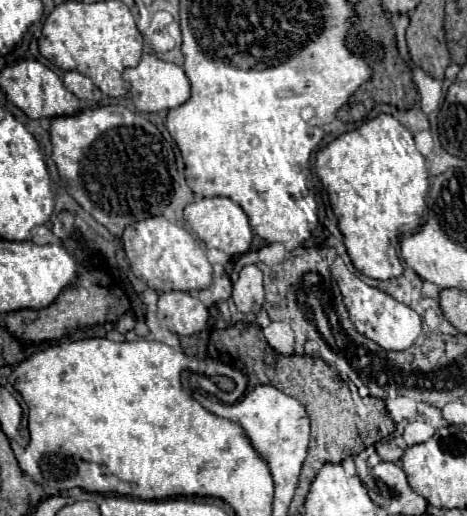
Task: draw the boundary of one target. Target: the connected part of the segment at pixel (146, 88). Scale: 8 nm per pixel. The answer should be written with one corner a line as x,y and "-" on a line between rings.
153,53
143,55
143,59
137,67
125,69
123,79
131,83
131,99
133,99
133,105
137,107
137,111
141,111
141,113
157,113
157,111
165,111
165,109
175,109
175,107
183,105
191,95
191,85
189,85
189,79
187,79
183,67
161,61

